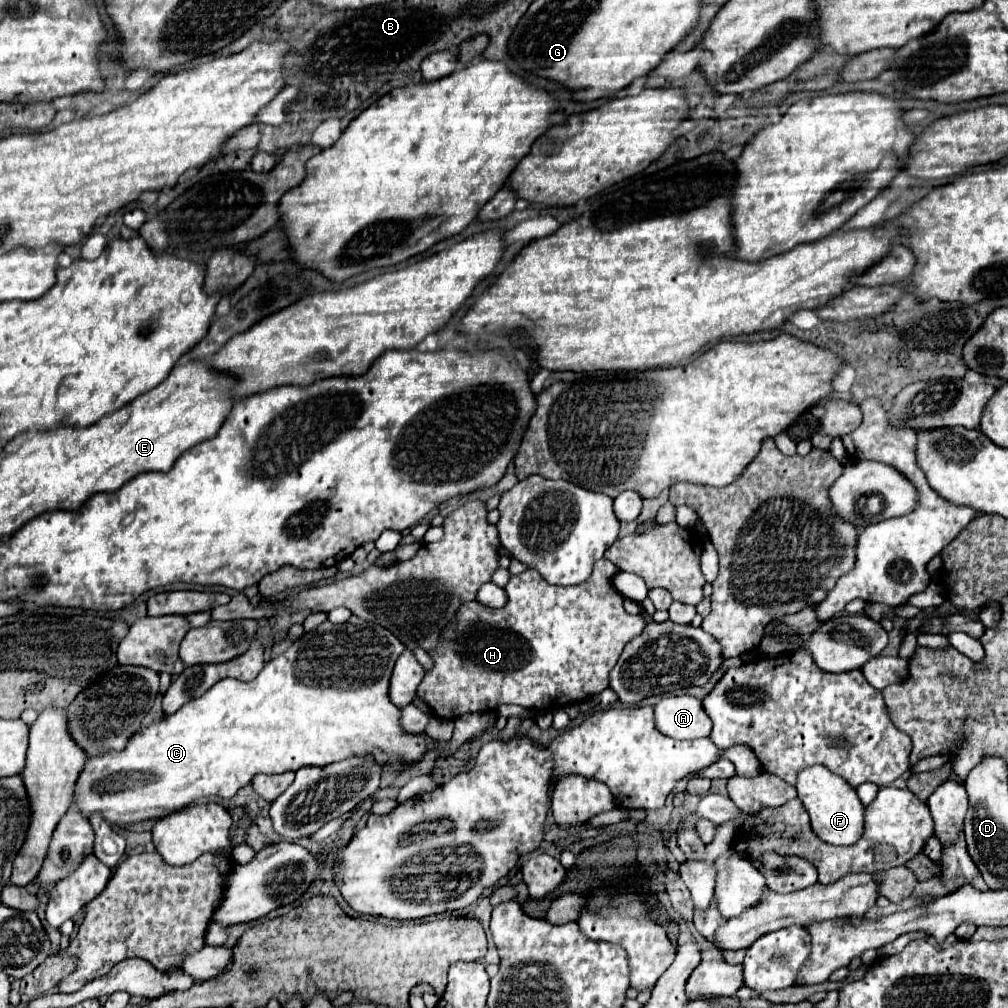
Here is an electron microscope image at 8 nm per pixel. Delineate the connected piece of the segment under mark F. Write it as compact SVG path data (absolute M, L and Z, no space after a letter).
M824 765L808 767L798 773L796 783L798 799L804 803L806 811L810 813L812 831L830 845L852 845L864 833L864 805L858 799L856 789L846 783L846 779L834 775Z

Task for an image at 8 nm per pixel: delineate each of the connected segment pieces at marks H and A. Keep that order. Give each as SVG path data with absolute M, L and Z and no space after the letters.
M602 557L596 561L592 575L584 583L562 587L546 583L538 571L528 569L510 577L510 583L506 585L506 607L488 609L478 601L464 603L442 633L442 641L430 651L434 669L428 671L420 683L418 697L424 699L438 717L454 719L474 711L496 711L502 703L514 703L524 709L550 709L602 693L610 685L608 675L624 645L638 637L648 625L642 615L624 611L624 597L612 583L616 573L618 567Z
M690 695L666 697L654 707L656 727L672 739L700 739L712 731L712 721L702 701Z

